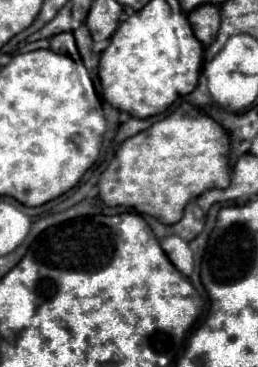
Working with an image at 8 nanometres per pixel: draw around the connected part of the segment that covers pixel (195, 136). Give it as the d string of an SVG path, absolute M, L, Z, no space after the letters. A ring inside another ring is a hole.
M184 102L164 120L122 142L100 176L98 196L108 206L128 206L140 214L158 218L162 224L174 224L182 218L190 196L198 196L210 188L228 188L228 154L230 138L226 128L202 108Z

